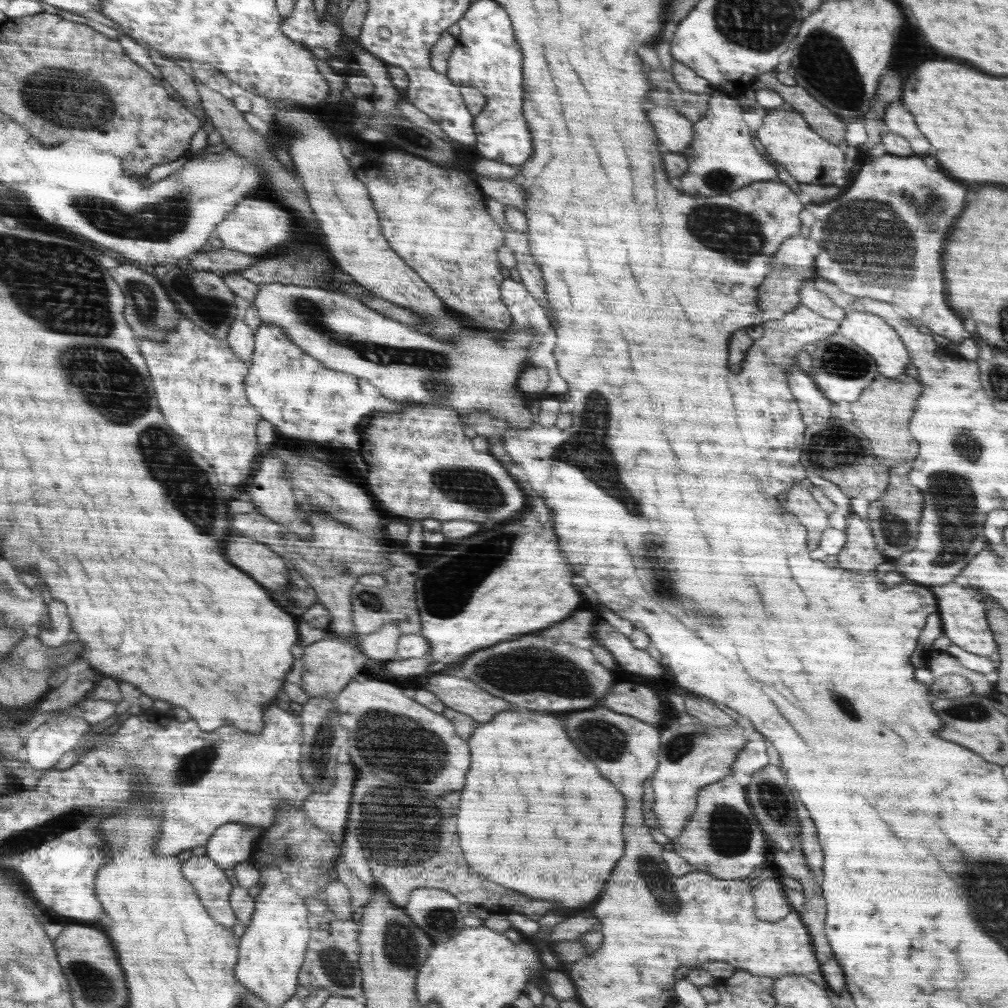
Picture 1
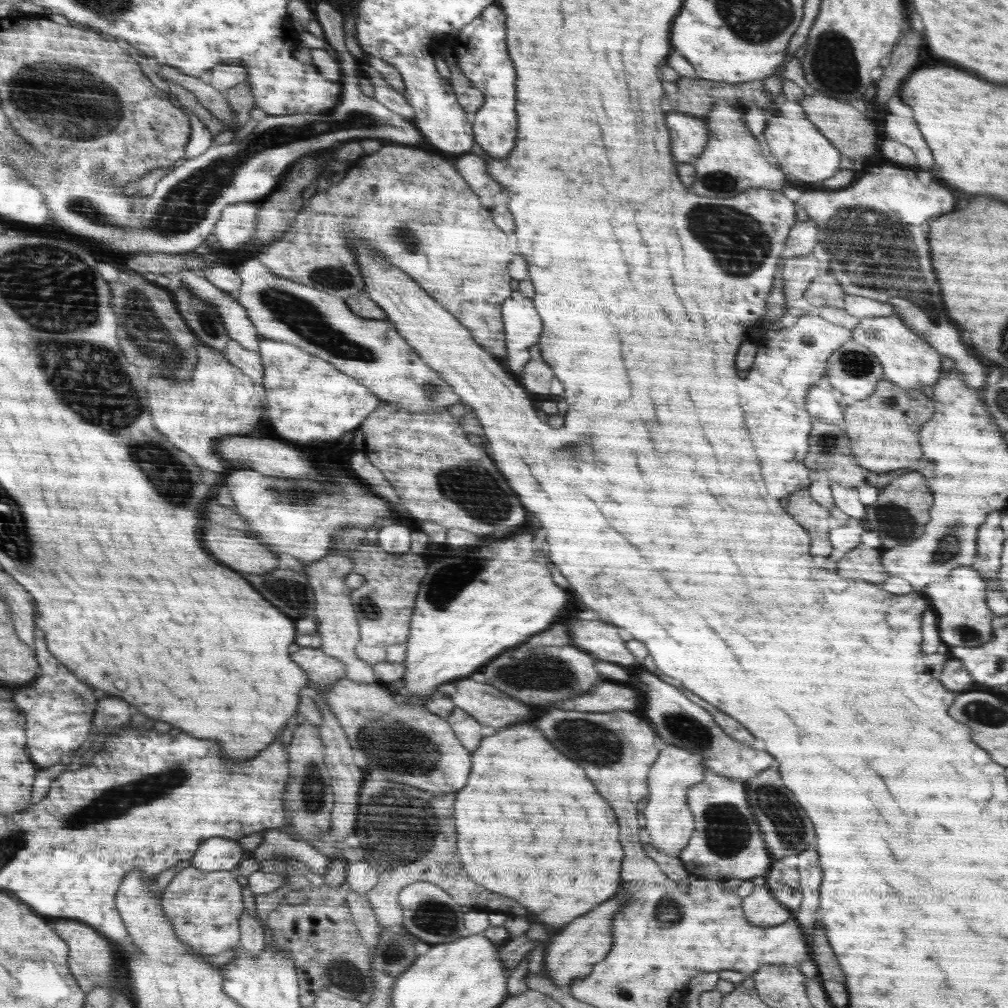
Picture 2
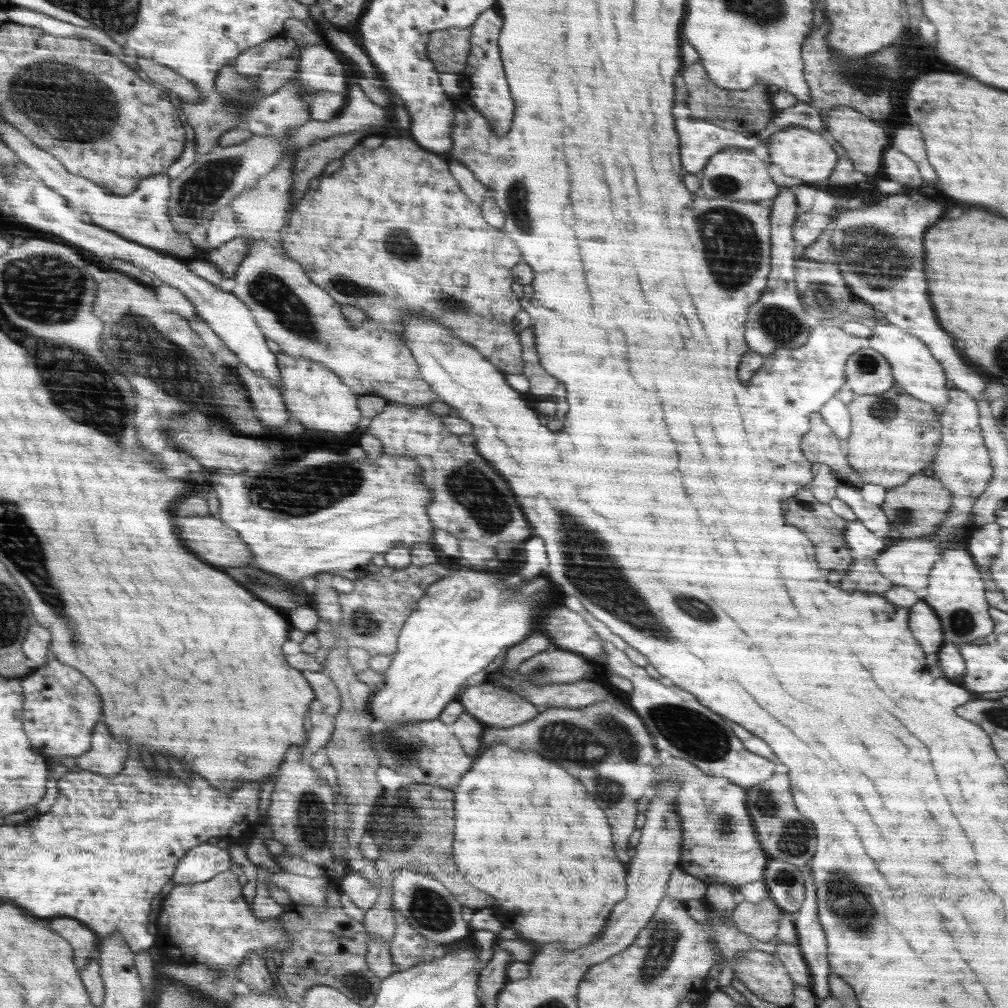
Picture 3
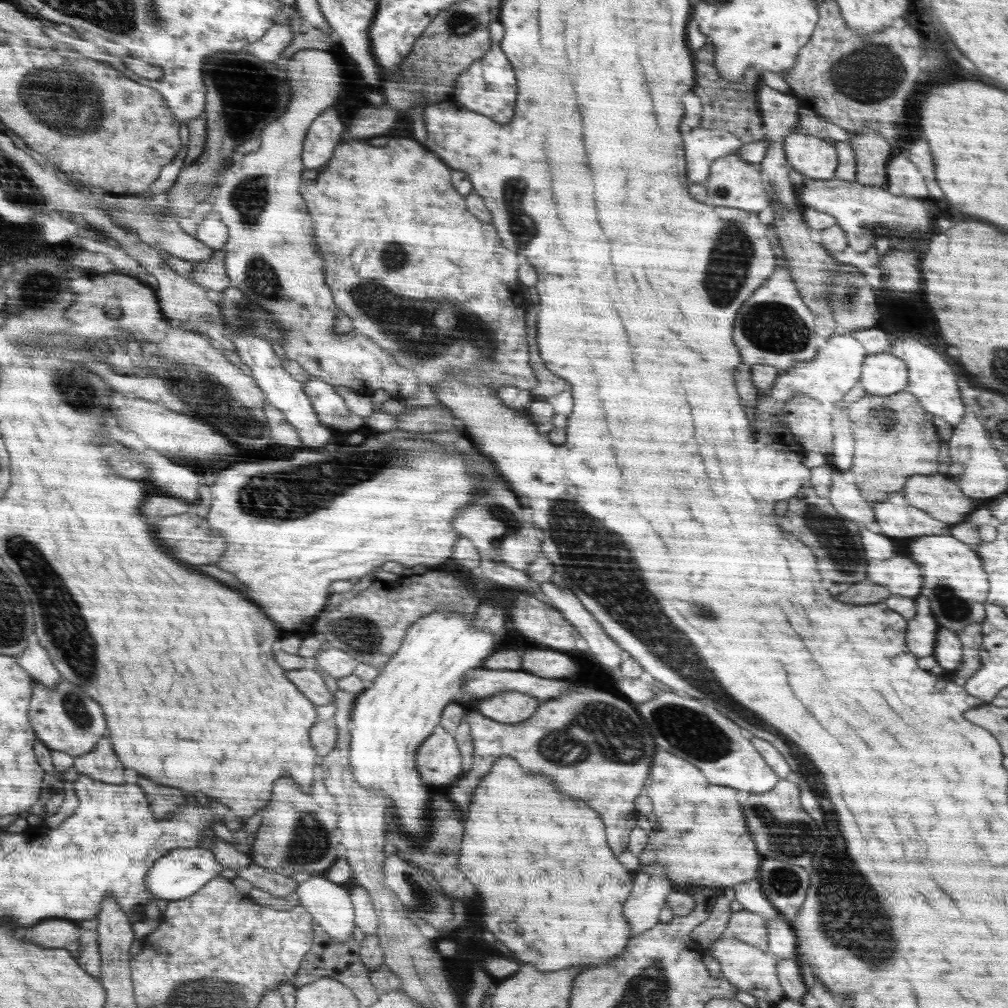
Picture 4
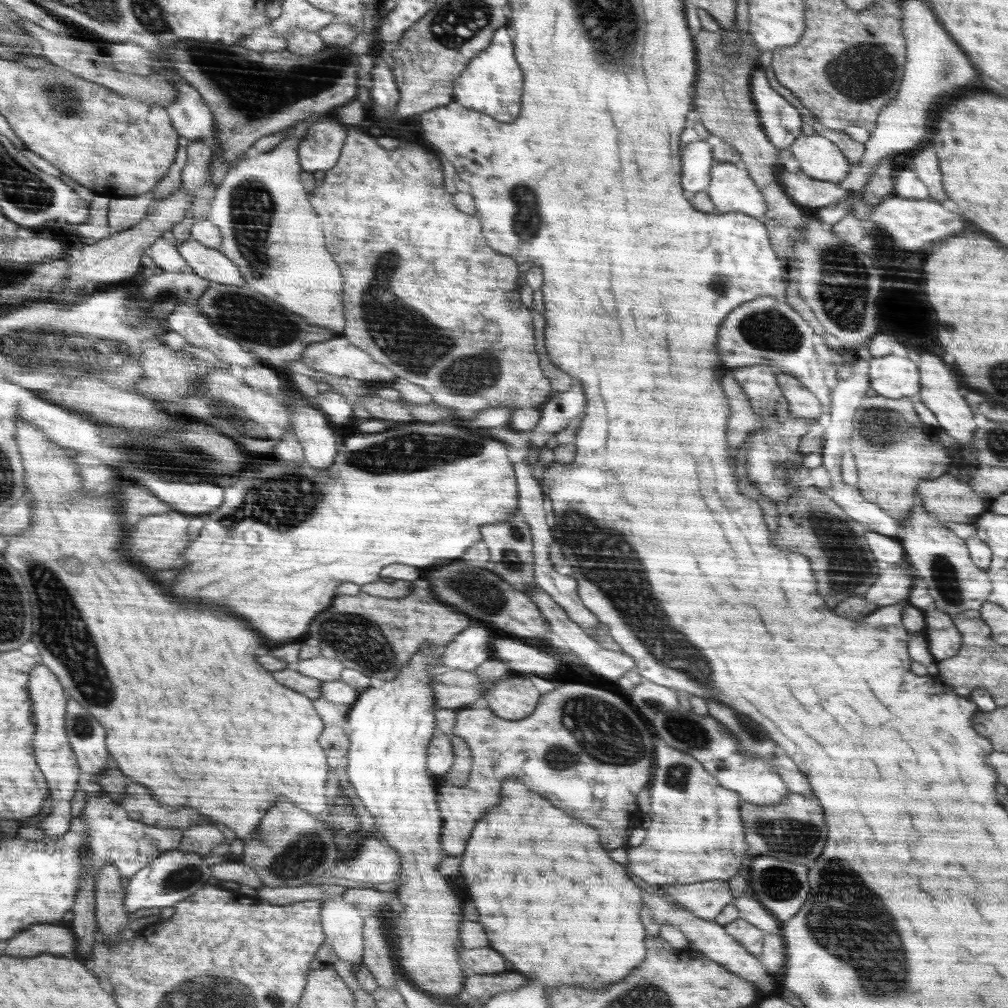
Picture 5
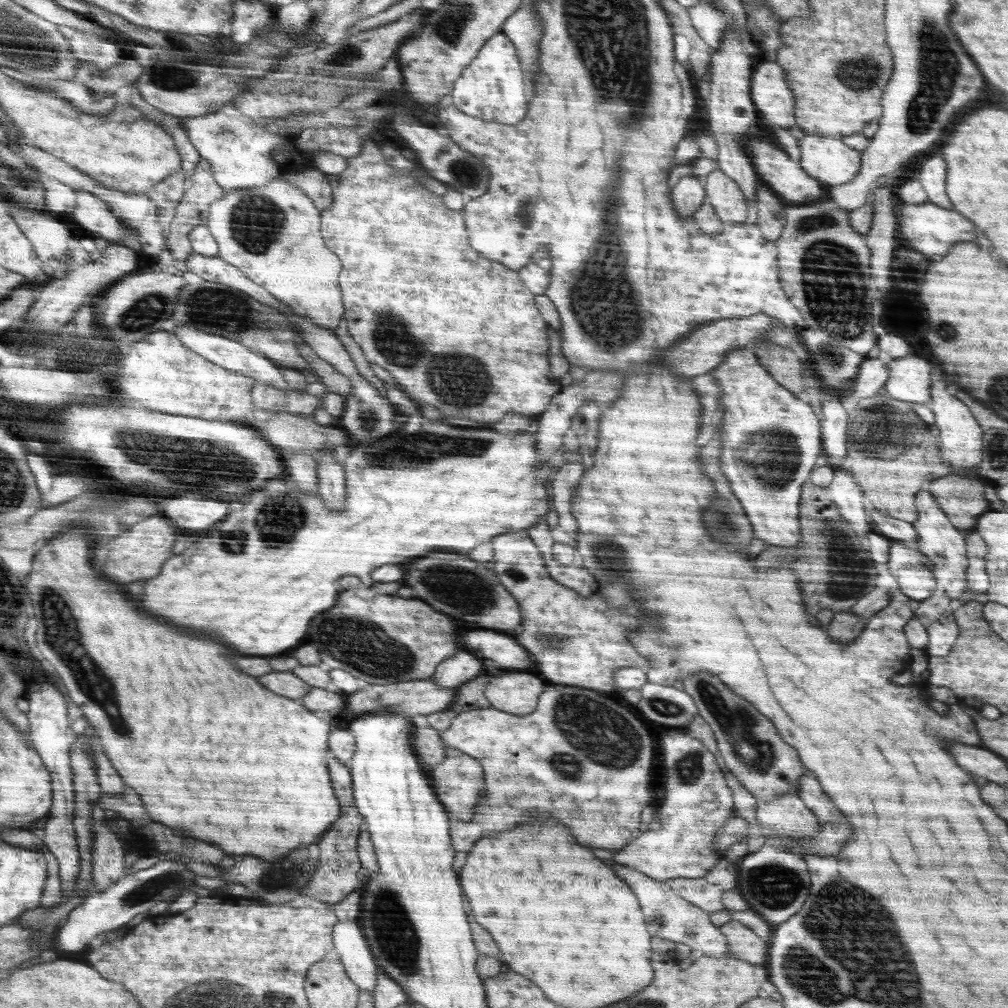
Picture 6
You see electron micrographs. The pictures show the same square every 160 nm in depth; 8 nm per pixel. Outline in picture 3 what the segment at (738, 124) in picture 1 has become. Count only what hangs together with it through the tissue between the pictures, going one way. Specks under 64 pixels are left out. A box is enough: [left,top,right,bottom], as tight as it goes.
[698,148,778,202]

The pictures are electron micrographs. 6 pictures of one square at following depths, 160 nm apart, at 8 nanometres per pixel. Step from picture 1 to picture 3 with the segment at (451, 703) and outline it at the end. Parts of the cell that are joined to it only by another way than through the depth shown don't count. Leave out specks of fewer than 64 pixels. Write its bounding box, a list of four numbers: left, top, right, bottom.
[458,682,538,726]

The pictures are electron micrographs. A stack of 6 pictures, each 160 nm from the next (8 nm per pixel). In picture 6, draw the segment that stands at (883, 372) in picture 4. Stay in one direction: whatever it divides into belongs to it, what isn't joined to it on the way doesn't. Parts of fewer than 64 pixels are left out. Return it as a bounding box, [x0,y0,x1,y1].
[883,354,932,404]

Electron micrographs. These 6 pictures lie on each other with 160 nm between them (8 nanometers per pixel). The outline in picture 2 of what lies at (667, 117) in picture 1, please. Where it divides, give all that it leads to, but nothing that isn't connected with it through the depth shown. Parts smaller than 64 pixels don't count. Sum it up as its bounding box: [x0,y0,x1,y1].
[668,110,712,163]

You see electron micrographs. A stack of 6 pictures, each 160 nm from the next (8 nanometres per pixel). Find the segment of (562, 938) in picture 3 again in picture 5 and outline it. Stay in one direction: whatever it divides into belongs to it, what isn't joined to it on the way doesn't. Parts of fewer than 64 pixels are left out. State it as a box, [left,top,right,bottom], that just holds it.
[460,778,647,990]

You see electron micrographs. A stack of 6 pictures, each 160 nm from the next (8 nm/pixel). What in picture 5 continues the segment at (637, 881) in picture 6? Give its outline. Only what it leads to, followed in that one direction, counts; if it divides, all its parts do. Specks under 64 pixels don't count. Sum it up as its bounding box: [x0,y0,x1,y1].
[643,893,781,996]

